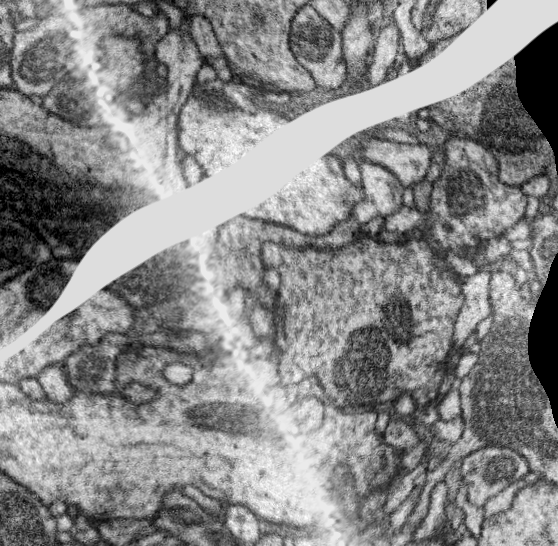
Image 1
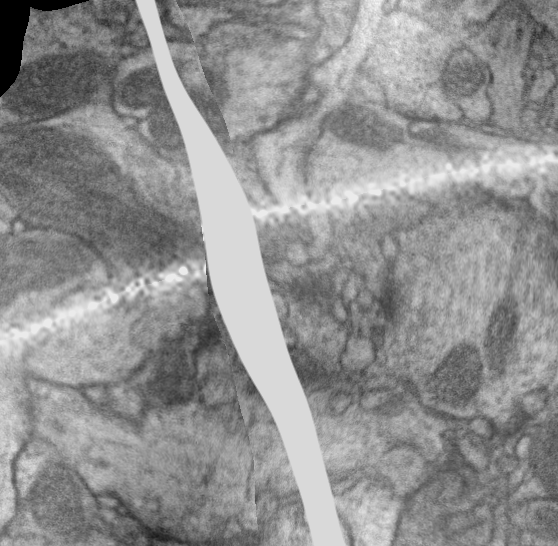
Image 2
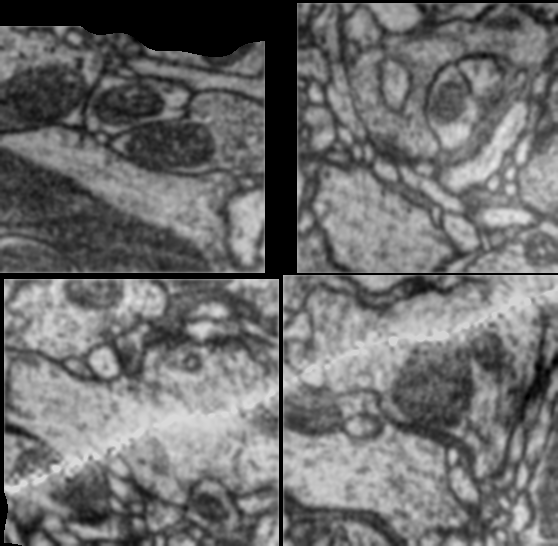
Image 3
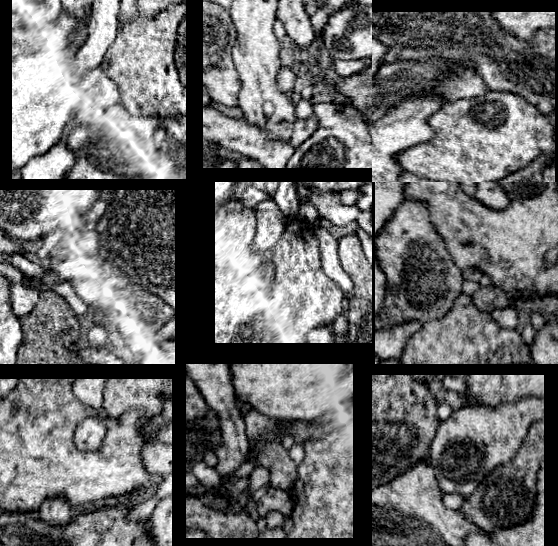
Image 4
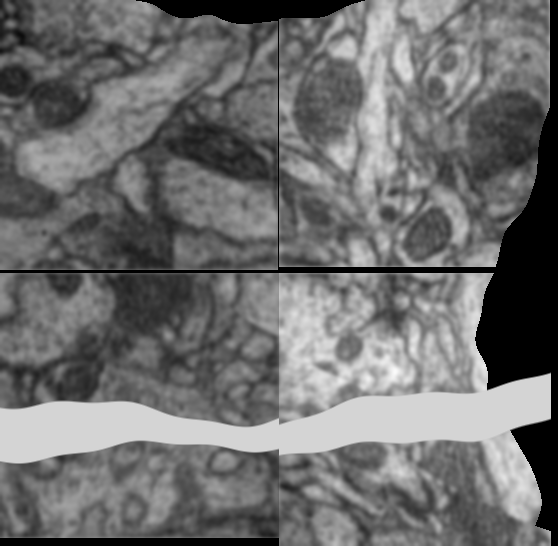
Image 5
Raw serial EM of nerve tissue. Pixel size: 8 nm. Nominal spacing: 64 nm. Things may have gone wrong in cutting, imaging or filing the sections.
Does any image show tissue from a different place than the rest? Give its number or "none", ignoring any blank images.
none

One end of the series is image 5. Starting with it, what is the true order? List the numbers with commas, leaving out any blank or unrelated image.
5, 4, 2, 1, 3

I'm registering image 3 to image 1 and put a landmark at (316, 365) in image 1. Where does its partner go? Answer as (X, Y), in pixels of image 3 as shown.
(375, 384)

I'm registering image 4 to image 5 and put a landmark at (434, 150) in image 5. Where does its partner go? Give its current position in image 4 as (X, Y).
(335, 93)

